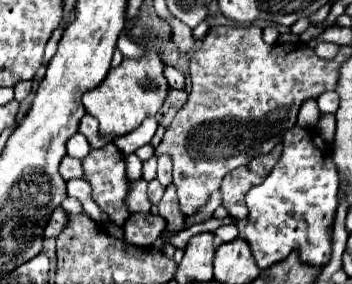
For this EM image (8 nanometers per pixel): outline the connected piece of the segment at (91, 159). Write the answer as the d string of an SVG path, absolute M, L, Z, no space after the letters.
M108 143L102 149L92 149L84 159L82 159L82 167L84 167L84 175L82 179L86 179L92 187L92 199L94 203L118 225L122 227L128 217L132 215L130 209L126 207L126 195L130 191L130 181L126 177L126 161L124 155L120 155L120 149L114 147L114 143Z

